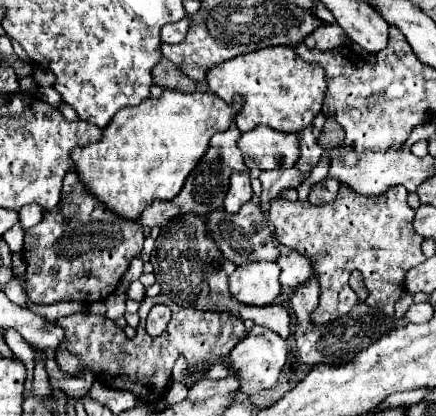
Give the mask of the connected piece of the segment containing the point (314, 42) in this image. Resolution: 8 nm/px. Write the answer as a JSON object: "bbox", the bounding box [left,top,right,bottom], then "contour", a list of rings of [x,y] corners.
{"bbox":[304,24,346,50],"contour":[[[324,24],[324,26],[318,26],[318,30],[314,30],[312,34],[308,34],[304,44],[308,48],[330,50],[330,48],[342,46],[344,40],[346,40],[346,34],[338,24]]]}

